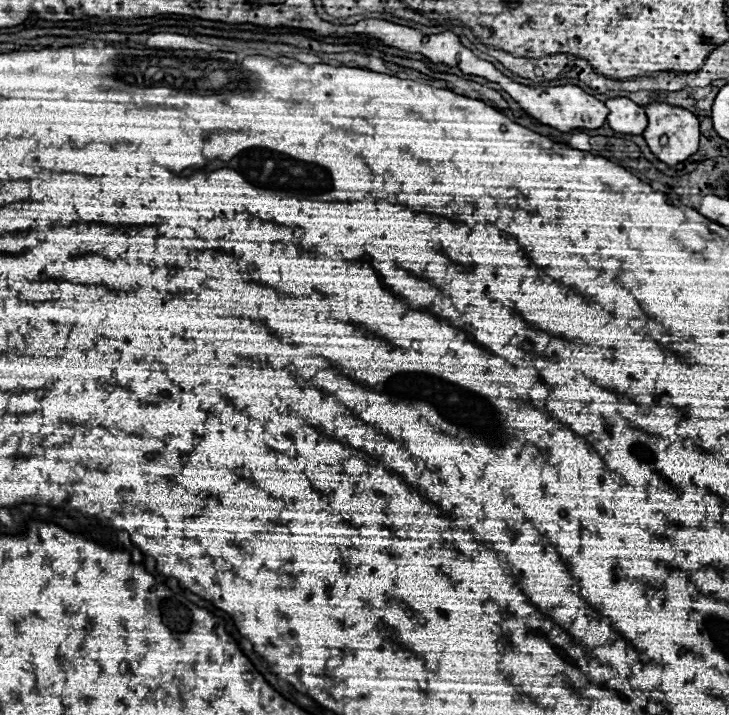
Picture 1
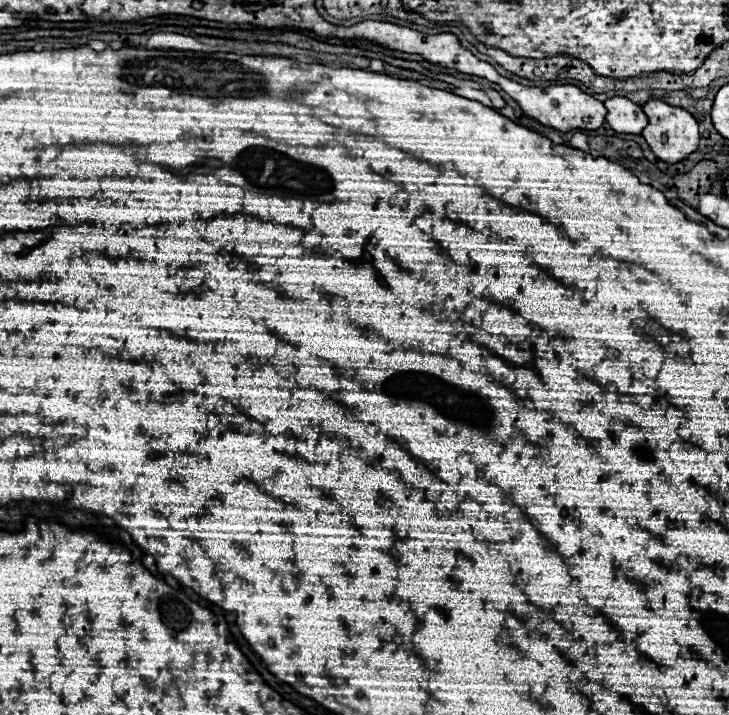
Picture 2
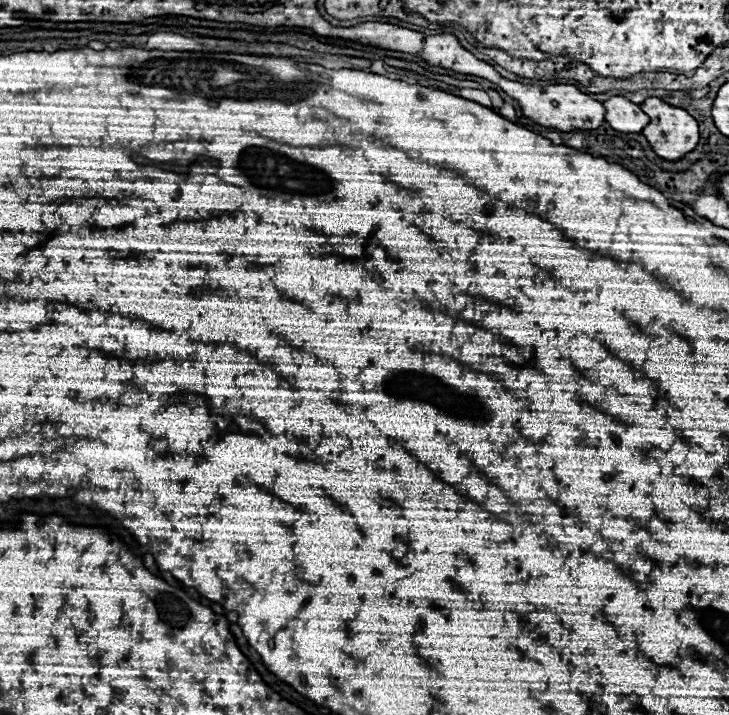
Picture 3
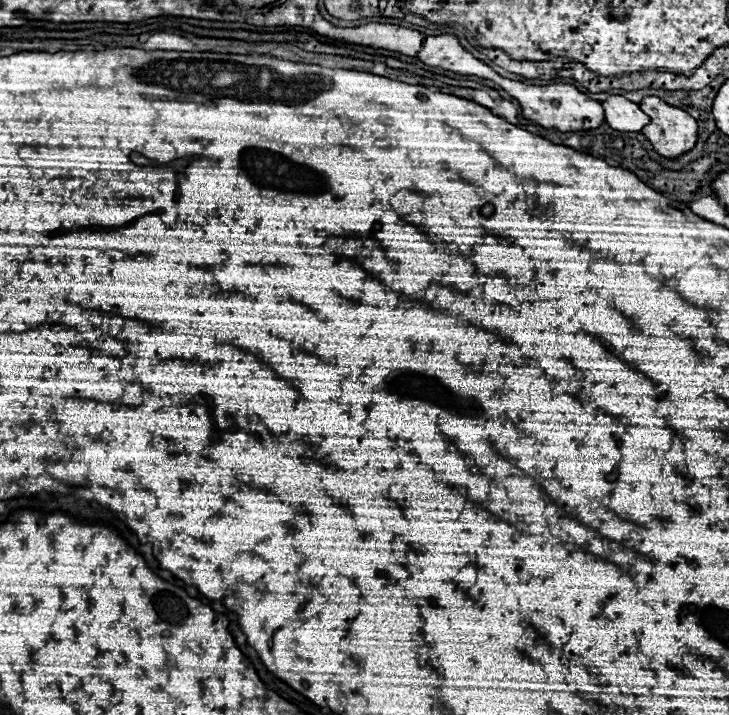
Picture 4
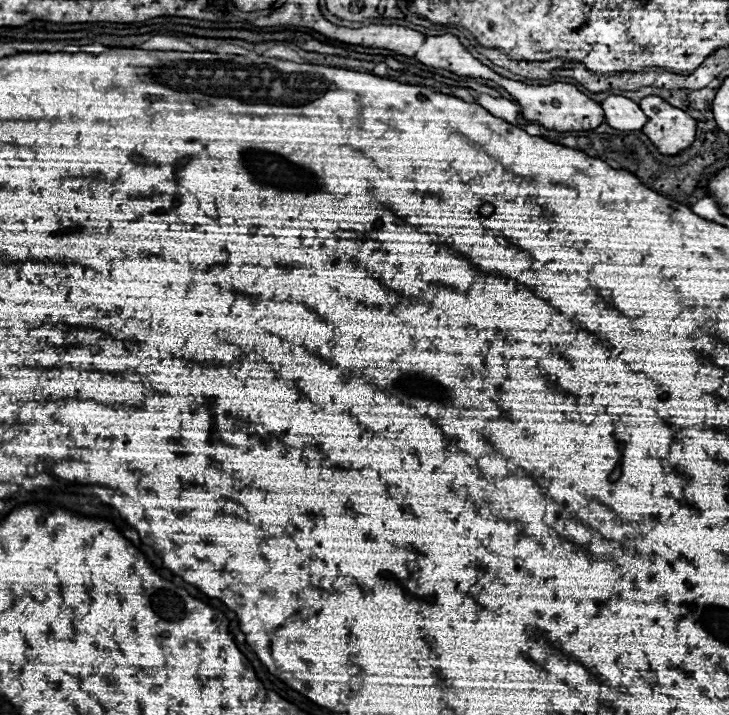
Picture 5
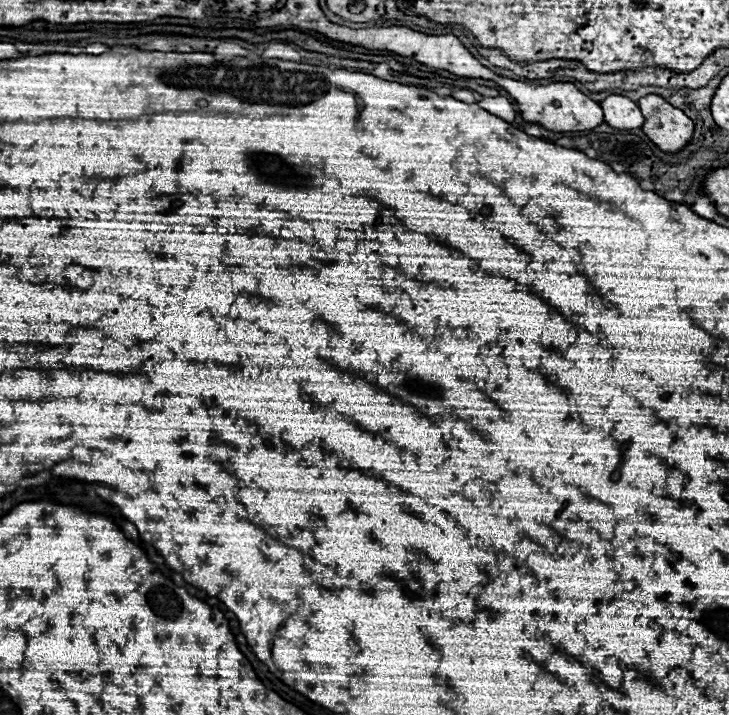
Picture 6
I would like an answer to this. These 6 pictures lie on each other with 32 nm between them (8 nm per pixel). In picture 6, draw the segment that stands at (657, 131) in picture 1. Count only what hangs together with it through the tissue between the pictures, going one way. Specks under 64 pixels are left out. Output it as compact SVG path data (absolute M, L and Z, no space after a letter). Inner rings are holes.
M656 94L640 98L638 106L646 118L642 126L644 134L662 152L678 152L690 144L694 134L694 122L682 110L674 108Z

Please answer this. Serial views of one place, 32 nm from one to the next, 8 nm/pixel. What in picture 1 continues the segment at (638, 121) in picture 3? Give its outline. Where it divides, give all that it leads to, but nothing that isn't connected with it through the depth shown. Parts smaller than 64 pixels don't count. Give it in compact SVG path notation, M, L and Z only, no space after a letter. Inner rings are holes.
M610 98L606 100L606 106L610 110L608 124L614 132L620 134L634 134L640 136L646 128L646 112L642 106L634 104L628 98Z

